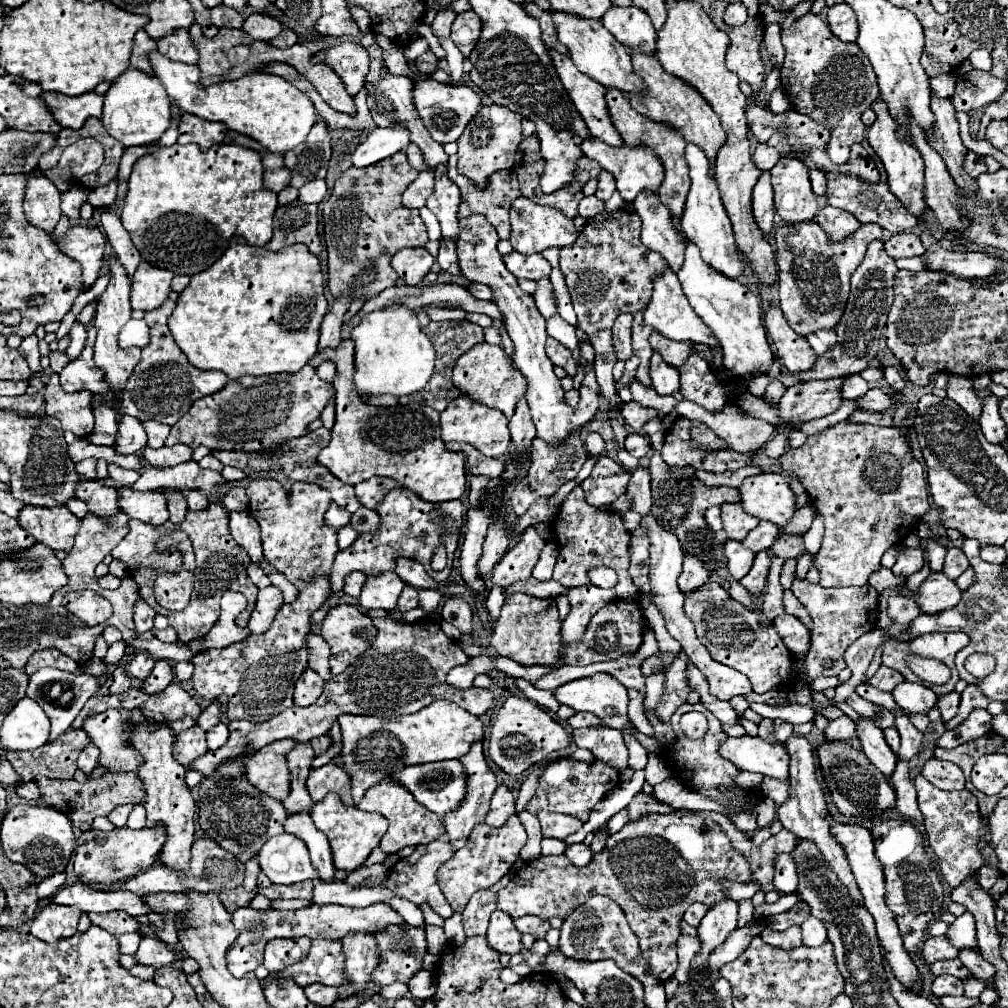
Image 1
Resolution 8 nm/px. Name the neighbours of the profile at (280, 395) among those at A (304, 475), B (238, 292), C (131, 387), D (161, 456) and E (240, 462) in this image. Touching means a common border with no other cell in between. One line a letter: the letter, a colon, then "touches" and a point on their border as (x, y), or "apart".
A: touches (290, 439)
B: touches (268, 373)
C: touches (198, 399)
D: touches (180, 443)
E: touches (230, 450)

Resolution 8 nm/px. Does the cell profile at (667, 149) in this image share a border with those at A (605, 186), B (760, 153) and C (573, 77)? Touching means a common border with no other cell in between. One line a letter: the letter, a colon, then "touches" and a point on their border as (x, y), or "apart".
A: apart
B: apart
C: touches (611, 118)

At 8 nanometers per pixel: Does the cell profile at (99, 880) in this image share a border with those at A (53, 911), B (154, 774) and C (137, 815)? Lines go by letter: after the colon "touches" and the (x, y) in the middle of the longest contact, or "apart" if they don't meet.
A: apart
B: touches (165, 837)
C: touches (133, 828)

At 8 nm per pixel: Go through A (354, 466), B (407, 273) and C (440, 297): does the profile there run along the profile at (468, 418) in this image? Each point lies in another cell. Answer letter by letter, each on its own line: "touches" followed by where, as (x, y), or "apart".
A: touches (440, 429)
B: apart
C: apart

